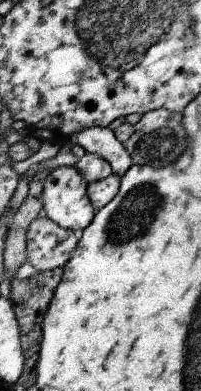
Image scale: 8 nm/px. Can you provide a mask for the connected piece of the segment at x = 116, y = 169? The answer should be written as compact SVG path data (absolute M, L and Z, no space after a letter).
M108 127L85 128L75 132L67 143L80 145L86 152L102 157L112 167L113 174L119 177L125 175L133 164L130 153Z

